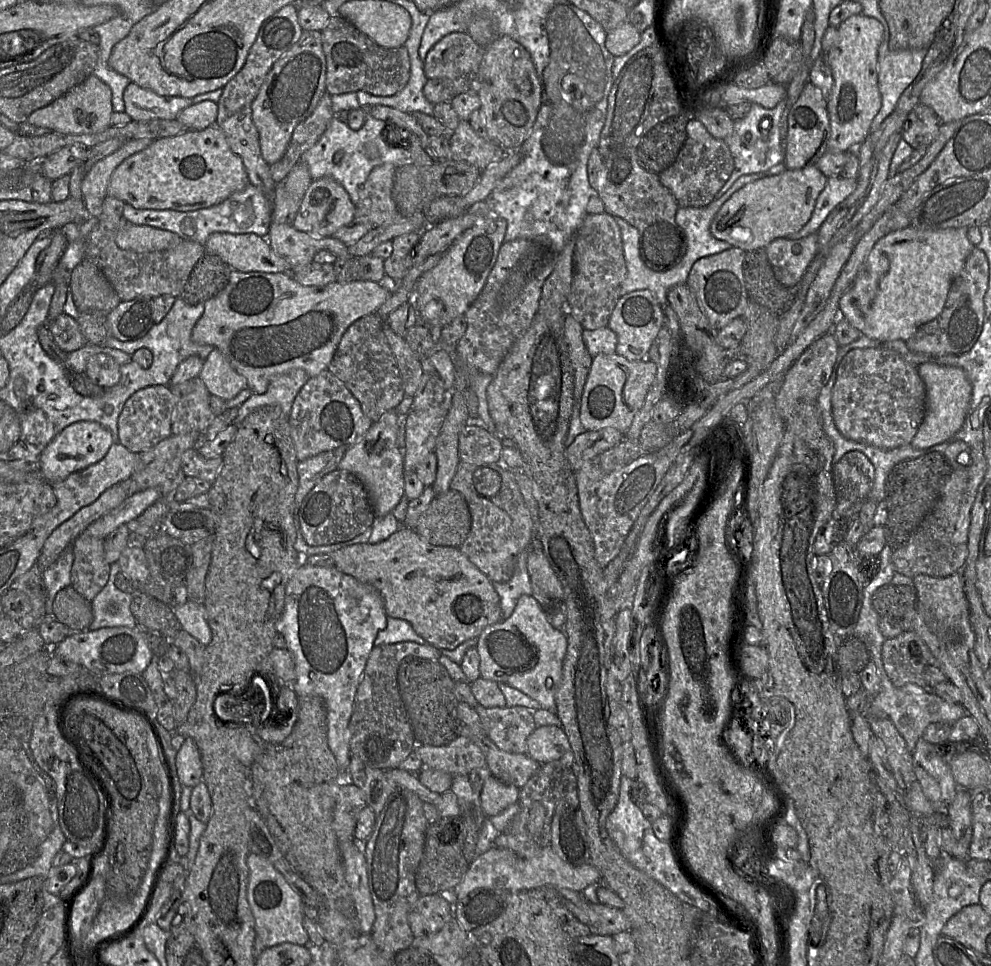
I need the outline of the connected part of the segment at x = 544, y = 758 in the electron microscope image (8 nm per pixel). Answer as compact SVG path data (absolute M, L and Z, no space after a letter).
M558 726L537 727L527 738L526 753L539 764L561 759L571 750L563 728Z

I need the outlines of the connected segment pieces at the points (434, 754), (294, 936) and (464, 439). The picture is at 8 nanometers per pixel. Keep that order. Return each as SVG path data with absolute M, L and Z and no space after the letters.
M459 736L443 746L417 744L414 751L423 767L441 770L452 776L465 775L476 768L487 766L480 748L465 736Z
M249 853L246 859L249 868L247 899L251 908L256 936L265 948L292 943L311 945L308 933L303 925L303 902L299 894L290 886L284 876L266 859Z
M467 424L459 434L459 461L472 464L498 464L501 461L501 440L485 427Z

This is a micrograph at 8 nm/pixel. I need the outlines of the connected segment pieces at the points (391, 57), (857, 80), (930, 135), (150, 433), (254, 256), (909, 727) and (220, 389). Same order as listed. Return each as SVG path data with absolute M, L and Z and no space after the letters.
M340 15L330 16L322 33L326 57L326 92L339 95L362 91L374 96L393 96L410 78L410 59L405 46L383 48Z
M862 13L846 19L837 28L838 36L827 53L834 84L825 103L829 114L830 138L827 151L853 151L866 139L870 126L881 108L878 86L878 48L884 37L884 26Z
M918 103L908 113L901 136L916 150L923 146L929 146L935 140L941 124L932 108Z
M148 386L125 402L118 418L118 443L133 453L141 453L171 436L174 397L169 386Z
M213 233L204 249L239 272L290 273L287 260L272 250L266 238L256 234Z
M882 659L881 667L877 667L877 669L881 681L881 688L879 692L871 698L870 709L878 710L884 713L893 722L898 732L904 738L906 746L910 752L913 753L917 741L923 736L923 733L929 724L934 722L946 722L950 725L953 725L956 721L968 715L968 712L962 704L947 702L934 693L925 692L921 687L917 685L907 684L900 688L893 686L883 667Z
M214 349L204 360L198 375L211 395L224 401L234 398L247 388L247 381L230 364L225 355Z

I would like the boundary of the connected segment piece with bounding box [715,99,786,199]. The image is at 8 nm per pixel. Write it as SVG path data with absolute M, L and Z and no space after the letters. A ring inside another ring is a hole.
M786 99L771 109L751 103L750 111L746 117L734 121L732 132L724 139L733 156L734 169L728 181L716 194L715 199L720 199L741 176L766 172L772 167L784 163L785 150L782 140L782 116L785 107ZM763 118L771 120L770 128L760 129L760 122Z

